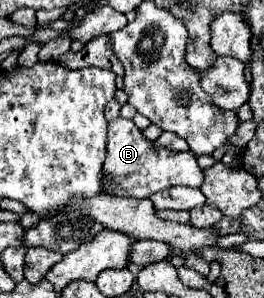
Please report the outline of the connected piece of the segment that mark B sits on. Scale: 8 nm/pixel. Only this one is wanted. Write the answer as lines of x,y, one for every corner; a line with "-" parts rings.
116,118
108,122
108,156
104,162
104,172
108,172
114,178
112,190
106,192
132,198
148,198
154,192
172,186
200,188
204,182
204,170
198,166
196,156
190,154
190,150
186,152
174,152
168,148
154,150
152,142
148,142
136,128
136,124
126,118

